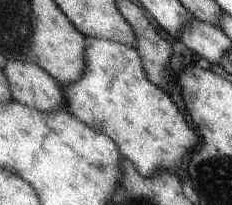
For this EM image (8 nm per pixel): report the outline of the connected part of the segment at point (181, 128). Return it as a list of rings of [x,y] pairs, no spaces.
[[[87,36],[85,53],[87,69],[84,74],[76,82],[65,84],[66,109],[89,127],[108,135],[117,147],[121,147],[120,154],[125,155],[142,176],[148,178],[161,167],[175,167],[175,163],[179,163],[191,147],[195,147],[199,137],[169,95],[163,93],[159,86],[155,87],[148,78],[140,53],[133,46],[93,36]]]

